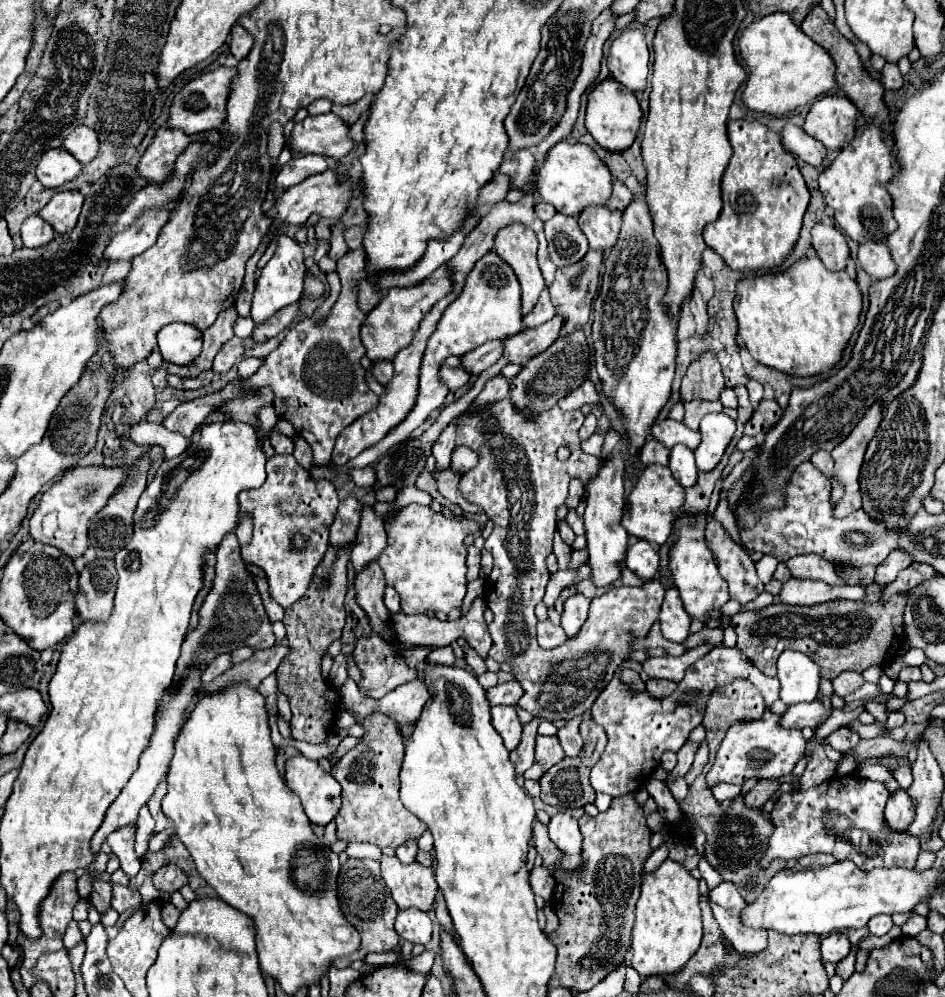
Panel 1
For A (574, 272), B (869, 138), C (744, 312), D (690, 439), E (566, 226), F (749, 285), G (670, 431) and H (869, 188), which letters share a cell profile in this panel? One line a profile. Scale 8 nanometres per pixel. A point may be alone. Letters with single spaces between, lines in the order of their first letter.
A
B H
C F
D G
E

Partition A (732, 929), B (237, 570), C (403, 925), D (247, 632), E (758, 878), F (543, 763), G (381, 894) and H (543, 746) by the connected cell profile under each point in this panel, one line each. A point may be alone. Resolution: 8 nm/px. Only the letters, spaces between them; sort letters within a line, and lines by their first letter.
A
B D
C
E
F H
G

